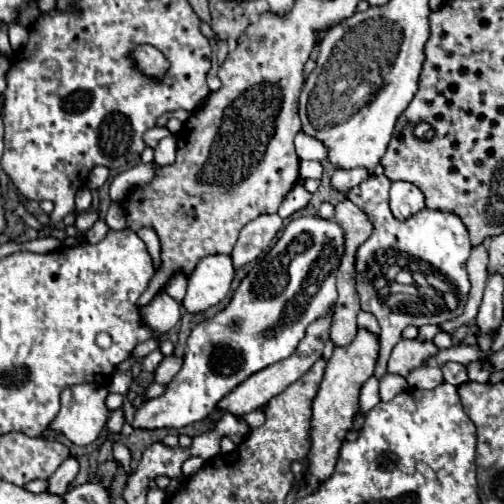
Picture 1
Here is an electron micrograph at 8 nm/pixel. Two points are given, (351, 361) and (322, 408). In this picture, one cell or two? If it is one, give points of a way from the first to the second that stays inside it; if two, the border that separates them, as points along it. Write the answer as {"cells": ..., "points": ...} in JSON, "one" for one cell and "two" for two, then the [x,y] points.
{"cells":"one","points":[[335,383]]}

